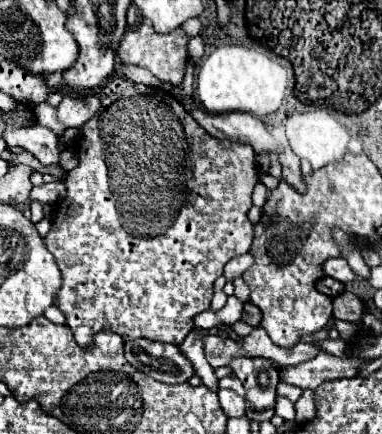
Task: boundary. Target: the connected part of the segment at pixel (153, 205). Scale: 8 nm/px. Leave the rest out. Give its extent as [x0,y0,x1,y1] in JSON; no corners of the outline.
[45,78,259,348]

